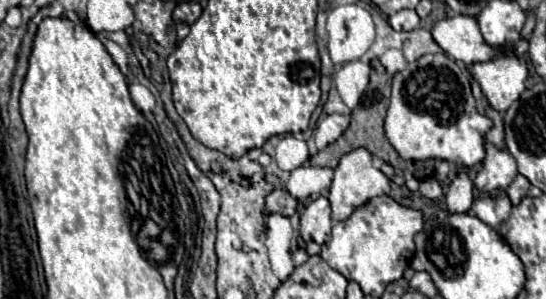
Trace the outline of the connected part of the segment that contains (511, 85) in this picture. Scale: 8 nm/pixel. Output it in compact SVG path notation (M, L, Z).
M501 51L491 61L473 63L473 75L479 81L491 107L505 113L505 109L509 109L509 105L525 91L529 67L523 57L507 55L507 51Z

